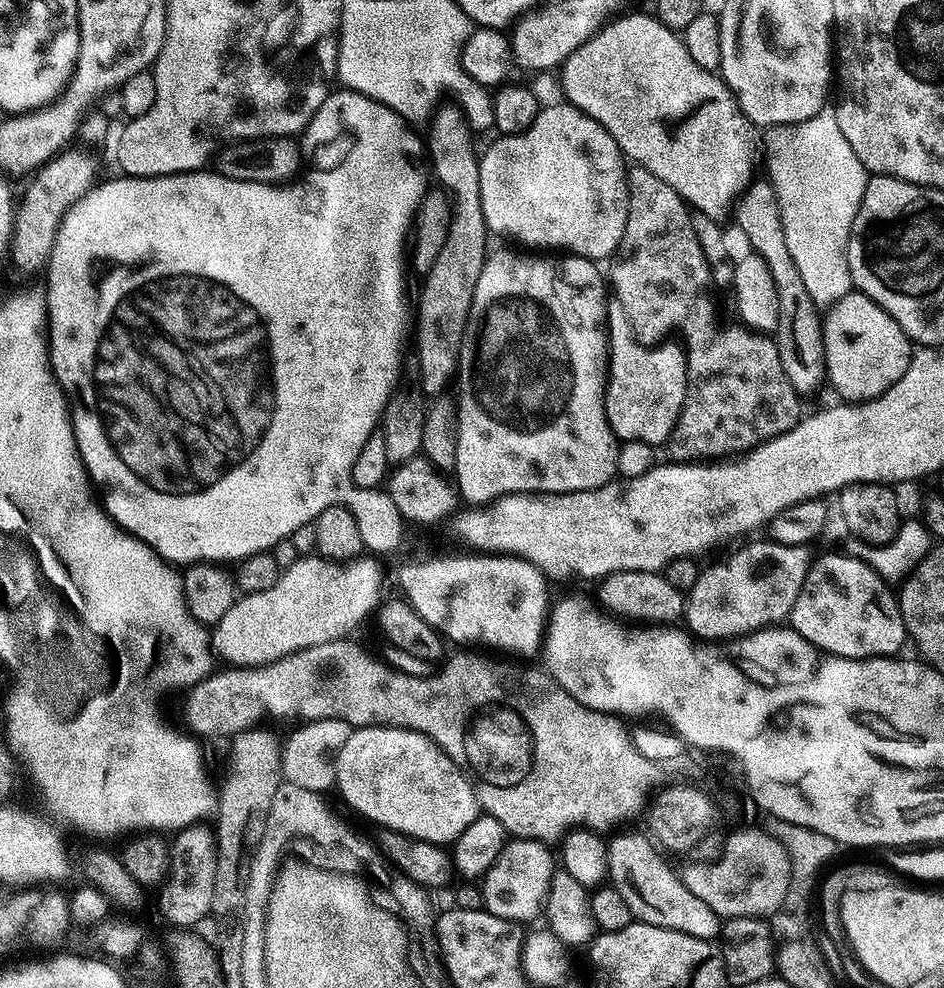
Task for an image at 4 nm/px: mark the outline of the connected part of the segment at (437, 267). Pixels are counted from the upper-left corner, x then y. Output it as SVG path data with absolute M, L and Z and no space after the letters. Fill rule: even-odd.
M441 103L433 111L427 121L426 156L430 161L430 172L441 189L450 195L452 217L450 230L446 234L446 242L442 242L442 250L438 250L438 258L428 272L423 273L424 285L420 288L420 305L414 308L414 340L416 336L416 368L420 371L418 387L425 397L435 398L445 391L444 386L457 375L460 367L460 351L466 334L466 326L470 318L470 306L474 302L474 290L478 286L478 274L482 274L482 266L489 255L488 223L482 214L482 190L480 189L480 162L478 148L472 141L474 129L468 124L466 114L459 104Z

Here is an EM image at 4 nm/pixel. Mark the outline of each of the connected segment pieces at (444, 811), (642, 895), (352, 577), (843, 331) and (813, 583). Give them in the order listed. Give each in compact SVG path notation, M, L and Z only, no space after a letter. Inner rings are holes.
M357 728L349 738L350 744L345 746L354 752L352 756L356 756L356 770L372 774L372 788L376 788L376 796L372 796L374 808L406 810L406 820L414 820L414 830L420 830L422 840L441 846L451 845L460 837L462 830L466 830L466 826L470 826L470 822L481 815L482 809L476 801L473 781L465 775L461 765L456 765L457 761L446 755L426 734L405 728Z
M628 832L625 836L613 835L607 841L608 856L636 856L636 904L640 904L640 915L637 921L662 926L666 930L678 930L682 934L690 934L694 938L715 941L722 932L721 917L706 906L706 902L698 902L690 890L686 890L683 879L660 857L661 849L647 835L635 836ZM648 888L656 892L656 900L648 900Z
M319 554L301 556L294 562L294 566L281 571L278 582L274 582L270 590L241 595L234 606L230 606L226 614L222 614L222 618L210 632L215 655L219 659L221 656L224 662L237 668L258 668L262 664L280 660L291 652L299 652L302 648L351 637L352 631L371 612L373 615L377 611L382 600L380 587L384 584L384 572L376 560L379 559L368 554L343 562L326 560Z
M847 292L827 309L823 322L826 380L841 401L876 400L906 374L914 355L913 341L865 292Z
M839 551L813 559L806 582L798 590L798 602L792 607L790 626L821 652L851 660L895 657L904 640L906 644L897 593L866 562Z

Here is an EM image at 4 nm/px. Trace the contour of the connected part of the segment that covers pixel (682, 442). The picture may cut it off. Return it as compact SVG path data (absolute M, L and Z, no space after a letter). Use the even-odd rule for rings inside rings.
M639 166L629 167L626 230L618 242L616 251L610 257L612 265L609 266L608 272L606 268L606 280L610 285L610 292L614 297L615 303L620 305L624 316L630 322L632 335L636 337L640 344L656 346L661 342L667 341L671 337L668 336L671 332L680 332L681 338L679 337L679 339L682 341L684 355L688 357L688 393L684 399L678 422L666 441L666 449L668 448L669 454L672 455L669 457L676 462L716 462L721 458L732 458L737 454L747 454L759 444L765 444L767 440L772 440L774 437L782 435L783 432L790 431L802 419L802 411L800 412L802 400L794 390L794 386L790 386L790 382L782 370L782 358L778 358L778 346L771 335L754 332L740 322L728 324L725 328L720 325L720 320L716 317L716 304L712 301L712 288L714 289L712 268L708 265L707 258L702 254L702 246L698 246L698 238L694 234L694 230L688 225L689 211L689 205L685 204L683 198L674 190L674 186L668 186L666 182L662 182L662 178L656 178L654 174L650 174L650 170Z

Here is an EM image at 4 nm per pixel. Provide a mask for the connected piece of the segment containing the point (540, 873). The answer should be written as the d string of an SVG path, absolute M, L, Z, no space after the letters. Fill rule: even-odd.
M509 839L498 862L482 878L484 908L503 920L525 922L539 917L544 911L544 903L550 890L552 876L558 871L558 860L543 840Z

